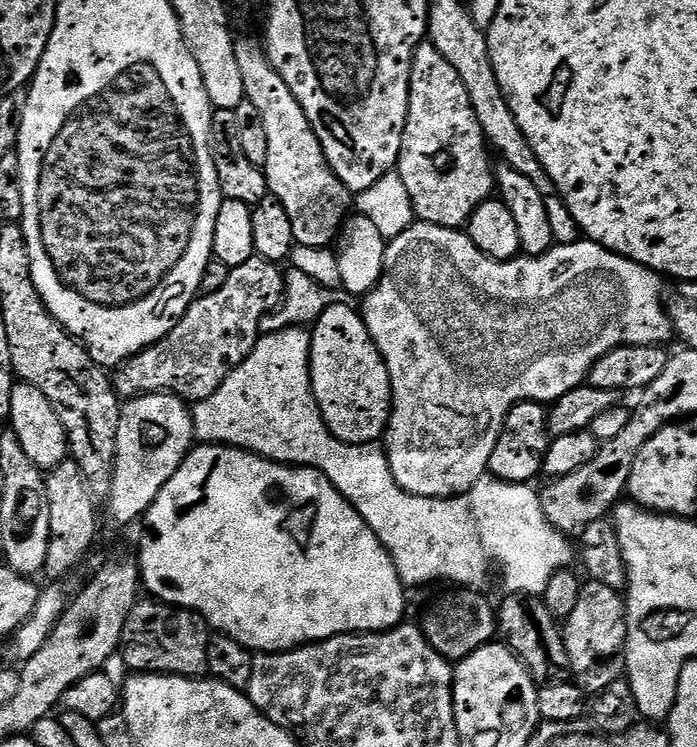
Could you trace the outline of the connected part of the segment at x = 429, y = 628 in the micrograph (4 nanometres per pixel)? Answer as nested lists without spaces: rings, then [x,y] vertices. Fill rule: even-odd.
[[[448,590],[441,600],[436,600],[424,616],[424,637],[449,662],[465,660],[474,650],[493,643],[498,636],[498,612],[480,590]]]

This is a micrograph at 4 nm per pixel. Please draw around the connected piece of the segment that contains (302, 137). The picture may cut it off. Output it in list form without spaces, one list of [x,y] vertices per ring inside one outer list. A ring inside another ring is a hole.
[[[244,50],[237,51],[236,57],[238,68],[242,70],[244,95],[256,109],[262,110],[266,138],[270,138],[270,151],[266,153],[263,166],[269,193],[282,202],[286,214],[290,214],[290,226],[294,226],[297,245],[314,248],[335,245],[353,207],[353,193],[349,192],[326,162],[318,134],[314,134],[302,106],[298,106],[298,98],[294,98],[290,86],[282,82],[267,59],[256,60],[254,53]]]

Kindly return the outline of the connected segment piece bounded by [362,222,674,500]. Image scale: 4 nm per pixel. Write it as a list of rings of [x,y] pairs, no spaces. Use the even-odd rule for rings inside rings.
[[[414,222],[405,232],[398,234],[398,238],[387,241],[384,250],[384,273],[380,283],[363,297],[362,315],[366,330],[374,346],[380,351],[392,383],[392,417],[388,419],[386,451],[390,470],[398,486],[402,486],[402,490],[412,496],[429,496],[439,500],[469,492],[488,472],[490,454],[494,454],[494,446],[498,446],[498,438],[508,411],[516,404],[521,404],[523,400],[551,402],[562,398],[562,394],[585,383],[593,366],[616,348],[667,345],[667,340],[673,339],[674,329],[665,301],[660,301],[660,295],[664,292],[660,283],[662,277],[659,272],[651,272],[646,266],[611,252],[609,248],[603,248],[587,238],[581,238],[575,244],[556,244],[541,256],[521,254],[514,260],[490,258],[482,250],[478,250],[478,246],[474,246],[467,231],[443,228],[437,224]]]

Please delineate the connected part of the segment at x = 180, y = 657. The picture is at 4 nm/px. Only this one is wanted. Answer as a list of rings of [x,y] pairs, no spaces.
[[[155,598],[141,599],[130,610],[126,626],[122,630],[119,655],[124,655],[124,664],[132,674],[154,676],[186,676],[204,678],[208,676],[206,650],[210,639],[207,620],[186,608],[166,604]]]

